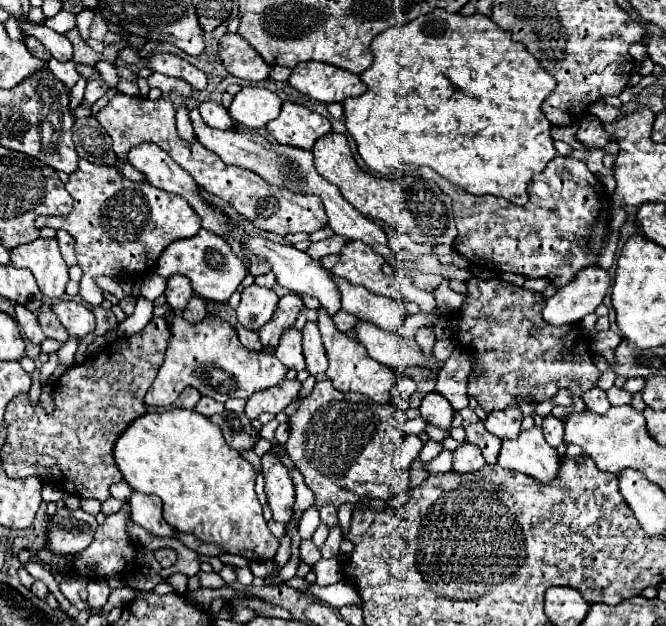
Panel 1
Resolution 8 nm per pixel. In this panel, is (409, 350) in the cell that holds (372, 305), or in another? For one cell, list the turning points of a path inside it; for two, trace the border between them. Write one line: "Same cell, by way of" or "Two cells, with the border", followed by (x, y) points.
Two cells, with the border (359, 321), (370, 322), (370, 324), (374, 324), (374, 326), (386, 332), (396, 333), (404, 327), (407, 315)

